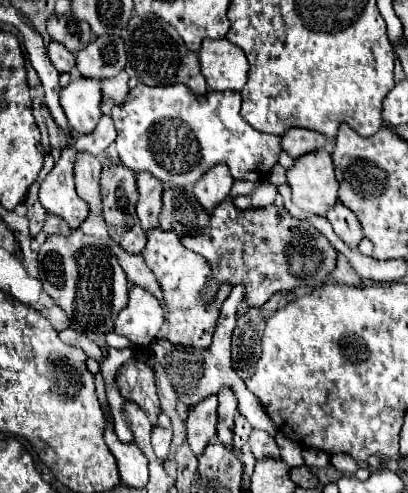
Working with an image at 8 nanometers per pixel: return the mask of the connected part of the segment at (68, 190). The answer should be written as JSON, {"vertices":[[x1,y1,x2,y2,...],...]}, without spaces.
{"vertices":[[63,148,53,170,41,184,39,200,47,212,55,212,65,218,71,228,79,228,79,224,89,216,89,206,75,192,73,164,75,148]]}

